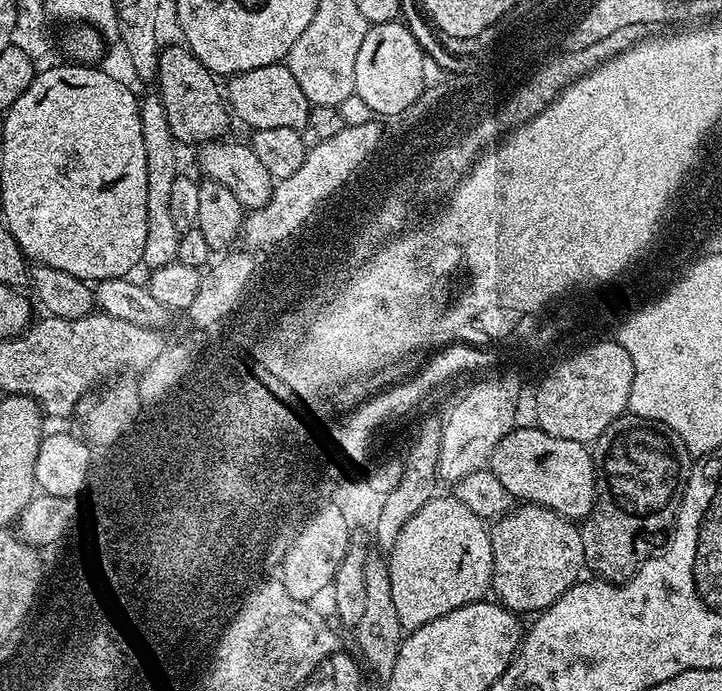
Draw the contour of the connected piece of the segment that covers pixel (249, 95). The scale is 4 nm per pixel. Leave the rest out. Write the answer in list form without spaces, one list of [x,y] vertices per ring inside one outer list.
[[[287,63],[271,64],[270,66],[258,66],[258,70],[246,70],[231,77],[226,84],[226,103],[236,116],[244,124],[249,124],[249,129],[274,130],[275,128],[295,128],[304,130],[308,127],[309,102],[306,94],[302,94],[302,86],[290,74]]]

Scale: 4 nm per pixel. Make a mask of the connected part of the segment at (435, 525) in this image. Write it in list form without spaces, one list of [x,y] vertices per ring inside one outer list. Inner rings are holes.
[[[436,494],[404,526],[397,541],[386,552],[390,574],[390,595],[394,598],[394,611],[401,629],[411,630],[458,610],[458,606],[485,599],[492,587],[492,538],[485,521],[481,520],[455,495]]]

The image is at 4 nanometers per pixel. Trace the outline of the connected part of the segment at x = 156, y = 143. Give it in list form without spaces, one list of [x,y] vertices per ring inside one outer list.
[[[159,95],[139,97],[140,121],[142,122],[142,146],[146,146],[146,246],[142,261],[145,269],[161,268],[173,263],[178,254],[181,232],[174,226],[174,218],[170,214],[170,186],[176,181],[176,148],[178,142],[170,130],[170,121],[166,118],[166,106]]]

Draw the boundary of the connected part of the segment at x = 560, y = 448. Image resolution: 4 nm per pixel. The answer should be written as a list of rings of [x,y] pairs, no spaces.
[[[538,426],[520,427],[513,427],[498,442],[492,451],[490,471],[517,501],[546,506],[573,522],[583,521],[598,495],[598,469],[589,445],[554,438]]]

